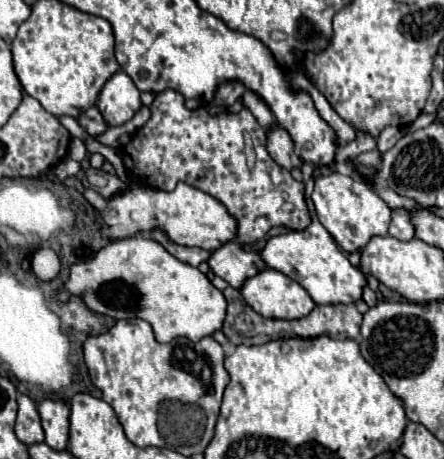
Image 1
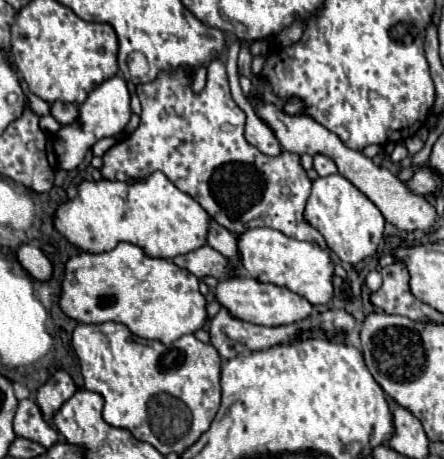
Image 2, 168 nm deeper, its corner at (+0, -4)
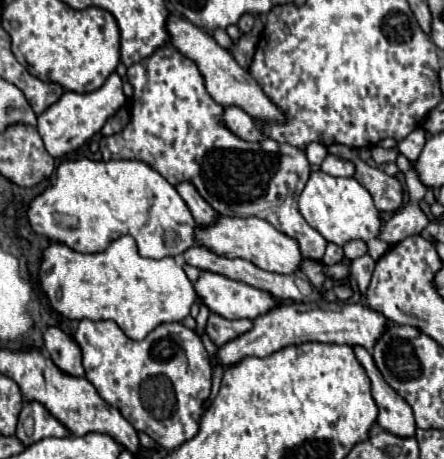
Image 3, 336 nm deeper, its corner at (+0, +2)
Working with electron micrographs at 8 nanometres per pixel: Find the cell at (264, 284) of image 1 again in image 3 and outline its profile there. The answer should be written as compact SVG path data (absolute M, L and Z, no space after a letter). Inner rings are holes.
M201 272L197 282L193 282L193 288L201 304L229 320L255 320L277 304L271 294L263 294L263 290L255 290L245 282L235 282L215 272Z

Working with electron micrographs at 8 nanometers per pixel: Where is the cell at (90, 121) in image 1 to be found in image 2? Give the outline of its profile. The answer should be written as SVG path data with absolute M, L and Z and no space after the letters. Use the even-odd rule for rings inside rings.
M55 102L51 104L51 116L59 120L63 126L69 126L79 120L79 106L77 104L65 104L65 102Z

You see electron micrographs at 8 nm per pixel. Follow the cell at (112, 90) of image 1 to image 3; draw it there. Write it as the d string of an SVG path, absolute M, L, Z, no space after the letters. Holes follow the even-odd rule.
M113 72L107 82L89 94L77 94L77 92L63 92L63 96L51 104L43 114L37 116L37 132L45 142L47 152L55 158L63 158L69 152L83 146L93 134L97 134L109 116L113 116L121 106L125 104L125 94L121 88L121 78L117 72Z

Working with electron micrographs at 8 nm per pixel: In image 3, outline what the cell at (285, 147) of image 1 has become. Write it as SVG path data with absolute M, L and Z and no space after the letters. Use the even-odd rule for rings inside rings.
M227 106L223 110L223 124L225 128L229 128L235 136L247 140L247 142L261 142L263 140L263 134L259 134L259 128L255 126L253 118L237 108L237 106Z

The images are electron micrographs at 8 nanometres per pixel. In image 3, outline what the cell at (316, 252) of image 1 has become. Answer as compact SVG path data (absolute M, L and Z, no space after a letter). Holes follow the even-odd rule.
M217 216L217 220L209 226L195 226L195 244L225 258L249 260L261 270L277 272L277 274L291 274L299 270L299 262L303 260L299 254L297 242L285 236L283 232L275 230L267 220L261 220L261 218Z

